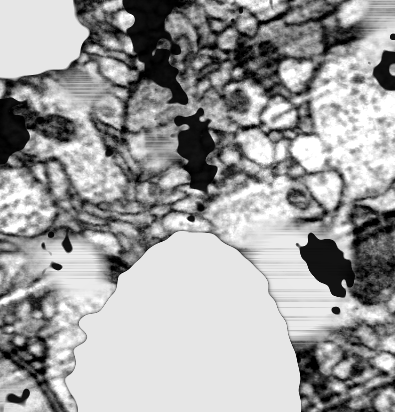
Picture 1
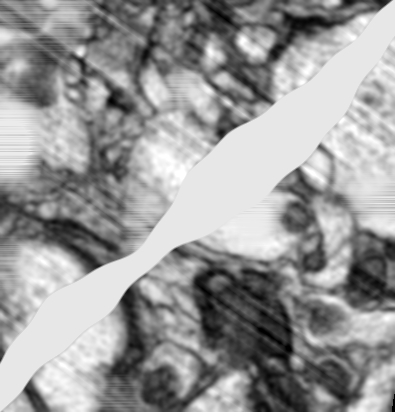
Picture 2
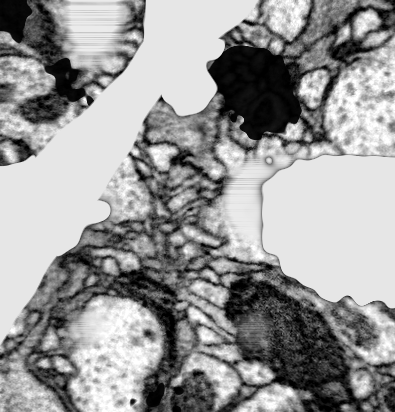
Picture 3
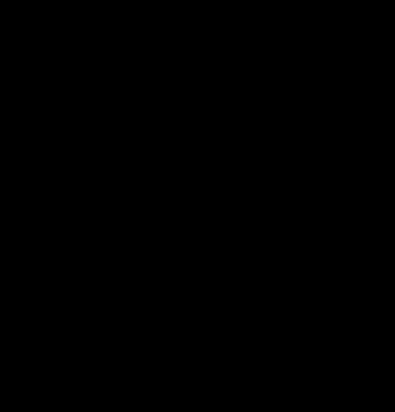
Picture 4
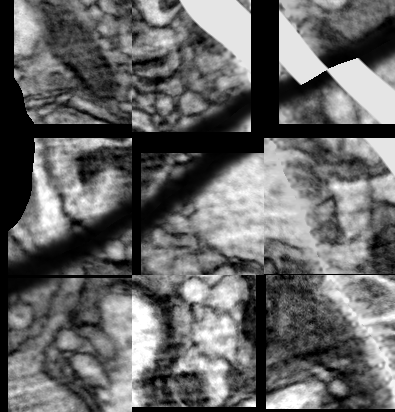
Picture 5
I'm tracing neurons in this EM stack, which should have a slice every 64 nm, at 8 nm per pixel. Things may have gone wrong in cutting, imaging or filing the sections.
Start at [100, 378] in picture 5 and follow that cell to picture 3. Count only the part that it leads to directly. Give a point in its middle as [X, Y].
[62, 366]

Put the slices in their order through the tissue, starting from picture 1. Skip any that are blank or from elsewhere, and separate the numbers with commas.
1, 3, 2, 5

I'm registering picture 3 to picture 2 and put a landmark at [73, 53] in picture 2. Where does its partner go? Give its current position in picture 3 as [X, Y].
[100, 83]

